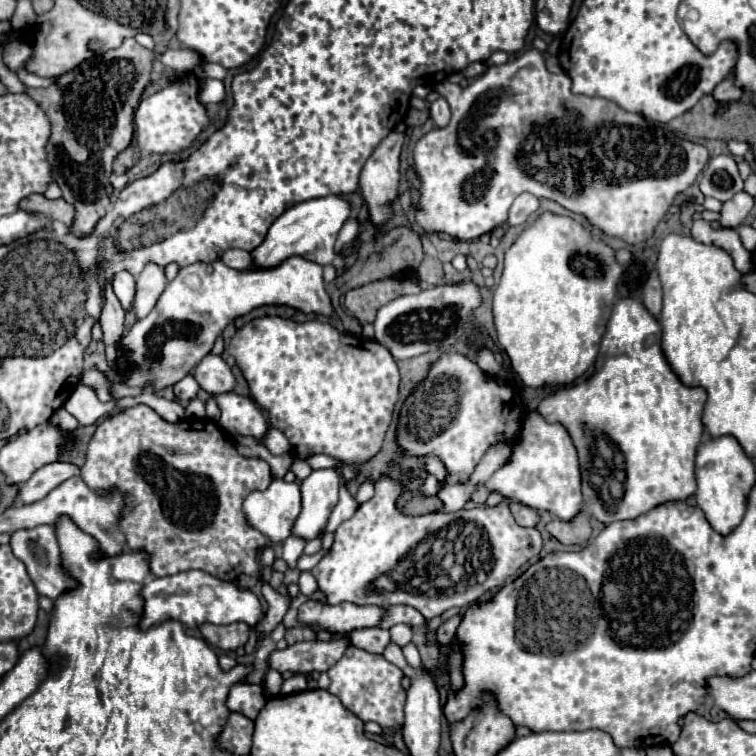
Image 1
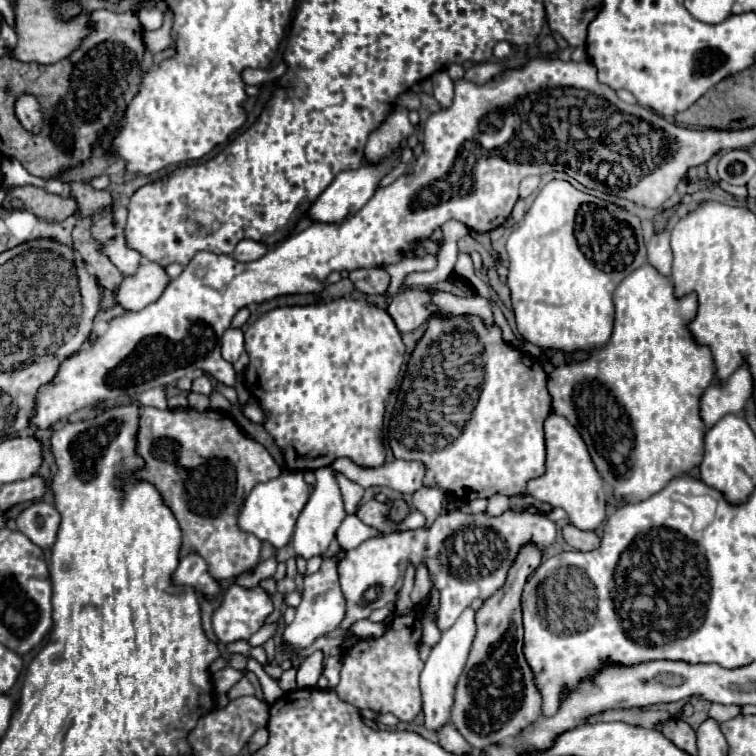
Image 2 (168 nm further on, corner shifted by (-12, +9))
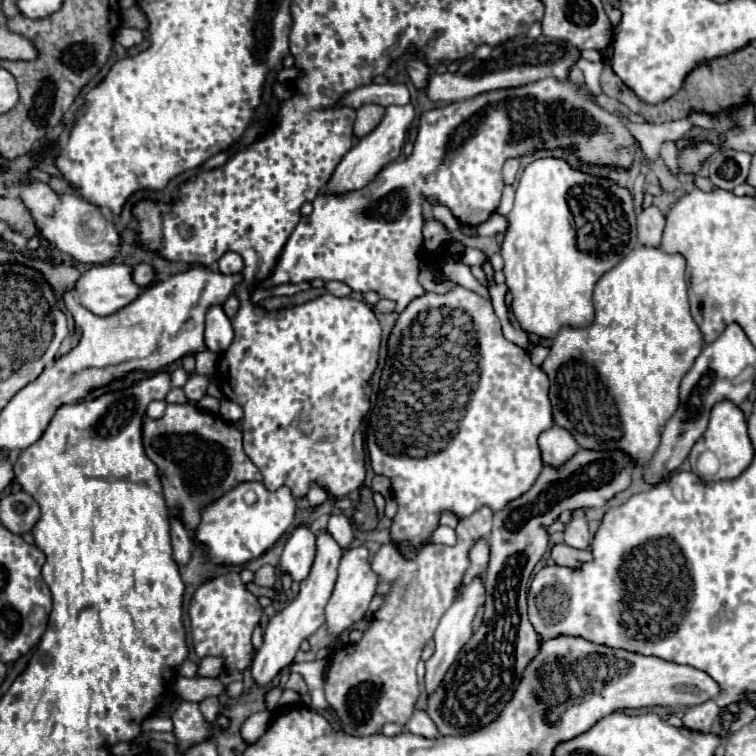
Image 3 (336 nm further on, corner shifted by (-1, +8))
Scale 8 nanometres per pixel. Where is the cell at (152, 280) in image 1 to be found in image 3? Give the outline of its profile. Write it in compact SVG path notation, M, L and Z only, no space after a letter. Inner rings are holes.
M107 264L89 268L75 286L81 304L97 316L107 316L133 302L143 288L133 282L133 268Z

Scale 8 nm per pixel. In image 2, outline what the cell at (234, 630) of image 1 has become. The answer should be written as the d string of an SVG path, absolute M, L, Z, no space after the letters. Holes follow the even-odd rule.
M230 585L220 607L212 613L212 629L220 643L228 645L238 639L250 639L274 611L268 593L258 585L246 589Z

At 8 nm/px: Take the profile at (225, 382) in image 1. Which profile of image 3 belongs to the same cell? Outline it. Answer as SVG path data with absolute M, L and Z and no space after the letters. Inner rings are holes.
M211 306L205 320L205 344L211 352L221 356L233 342L233 326L221 306Z

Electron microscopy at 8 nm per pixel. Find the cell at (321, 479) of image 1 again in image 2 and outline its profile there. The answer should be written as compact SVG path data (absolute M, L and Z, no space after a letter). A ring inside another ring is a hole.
M318 469L316 471L316 485L314 491L306 503L306 507L302 509L296 529L294 529L294 537L292 537L292 545L296 555L300 555L302 559L310 559L316 555L326 553L330 541L336 535L336 529L340 527L340 523L344 521L346 511L344 511L344 503L342 503L342 495L340 495L340 487L334 479L334 471L328 469Z

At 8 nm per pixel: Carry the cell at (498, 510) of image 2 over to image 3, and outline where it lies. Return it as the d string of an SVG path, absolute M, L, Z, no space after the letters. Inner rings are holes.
M483 506L469 518L459 518L455 546L429 544L413 560L405 560L395 544L383 544L373 556L371 566L379 574L377 594L385 596L385 604L373 616L361 642L347 644L331 656L325 678L325 698L343 726L353 726L357 734L369 736L377 734L387 722L401 726L409 722L421 694L415 672L421 650L455 600L455 588L469 566L467 550L477 538L489 538L491 524L493 512Z

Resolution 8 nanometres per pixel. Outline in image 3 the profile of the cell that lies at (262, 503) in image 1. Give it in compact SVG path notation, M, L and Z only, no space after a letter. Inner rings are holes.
M243 482L203 510L203 520L197 528L197 540L207 544L209 560L213 562L245 564L251 558L259 558L263 552L267 552L283 536L283 532L291 528L295 520L295 508L297 500L293 494L289 494L287 486L271 492L263 486L263 482ZM247 490L257 494L253 504L243 500Z

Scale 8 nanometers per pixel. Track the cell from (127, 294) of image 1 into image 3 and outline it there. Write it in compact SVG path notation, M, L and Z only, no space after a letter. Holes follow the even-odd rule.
M31 178L31 184L23 186L19 196L23 198L43 236L61 252L85 264L103 264L119 256L119 232L115 230L113 220L107 220L91 202L83 200L77 194L59 196L37 178Z

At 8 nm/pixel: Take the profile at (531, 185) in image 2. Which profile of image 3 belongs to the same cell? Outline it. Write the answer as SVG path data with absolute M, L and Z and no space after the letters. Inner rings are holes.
M507 160L505 166L503 166L503 182L513 186L515 180L517 180L517 174L519 174L519 160Z

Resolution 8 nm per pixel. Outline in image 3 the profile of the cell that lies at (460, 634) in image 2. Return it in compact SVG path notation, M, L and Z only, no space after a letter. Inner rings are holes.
M475 578L469 586L465 586L463 594L459 600L455 600L451 604L451 608L445 612L445 616L441 618L437 630L435 630L435 636L433 636L433 642L435 642L435 652L433 656L425 662L425 692L431 694L443 680L443 676L447 674L449 666L455 662L459 650L465 646L465 642L471 638L471 622L475 618L475 612L477 608L485 602L485 586L481 582L481 578Z

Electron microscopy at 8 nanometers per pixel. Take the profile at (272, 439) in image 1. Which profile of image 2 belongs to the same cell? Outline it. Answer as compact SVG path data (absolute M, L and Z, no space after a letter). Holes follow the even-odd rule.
M256 403L246 405L246 407L244 407L244 415L246 415L250 421L254 421L254 423L264 423L264 419L266 419L264 411L262 411Z

